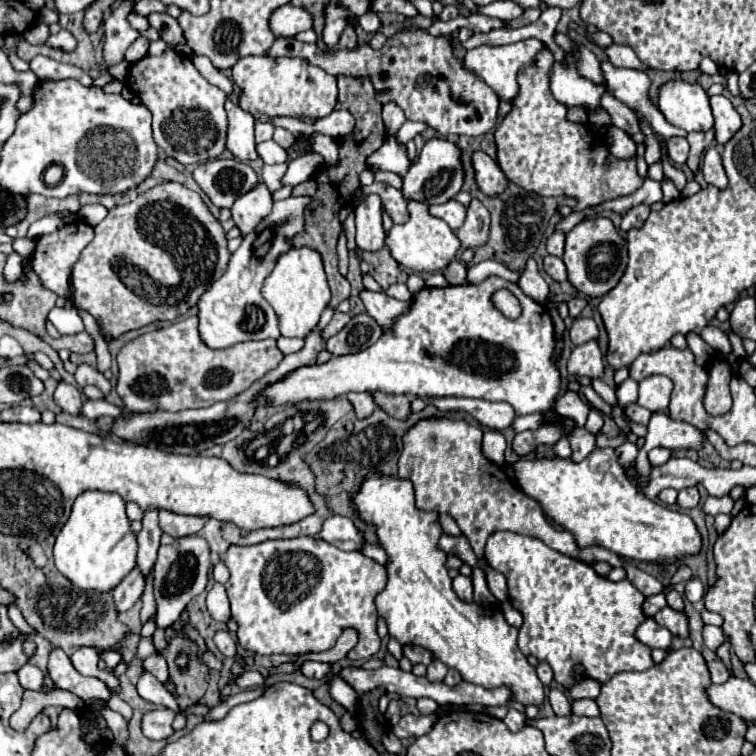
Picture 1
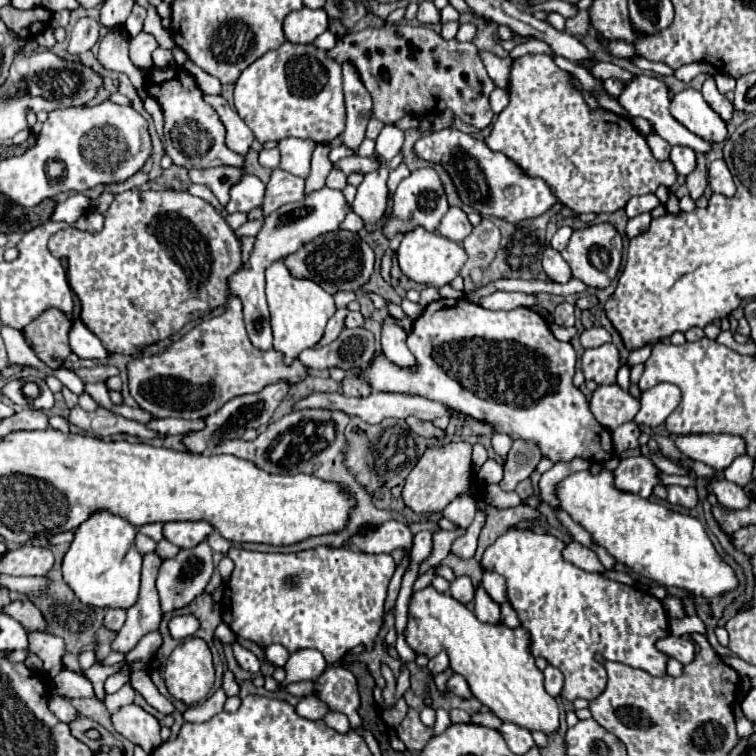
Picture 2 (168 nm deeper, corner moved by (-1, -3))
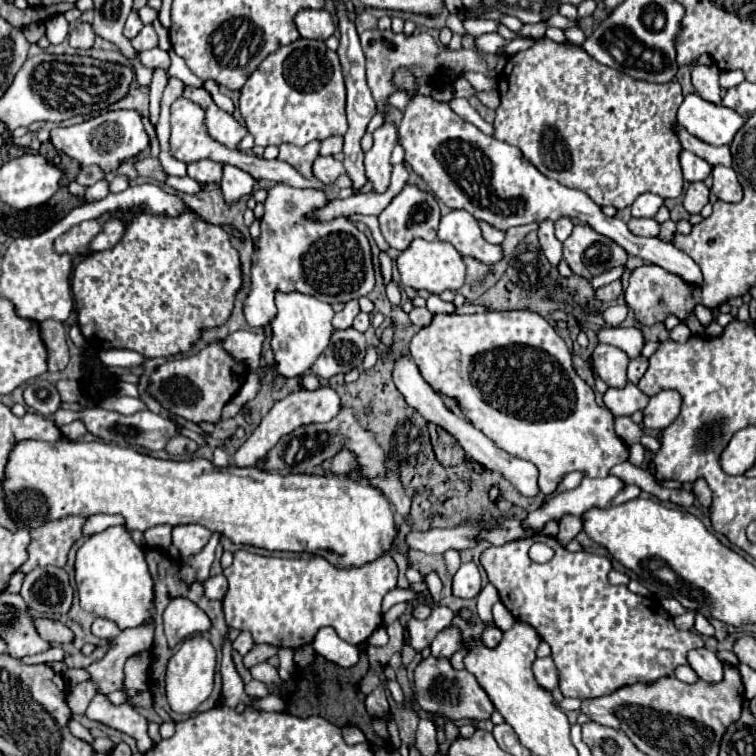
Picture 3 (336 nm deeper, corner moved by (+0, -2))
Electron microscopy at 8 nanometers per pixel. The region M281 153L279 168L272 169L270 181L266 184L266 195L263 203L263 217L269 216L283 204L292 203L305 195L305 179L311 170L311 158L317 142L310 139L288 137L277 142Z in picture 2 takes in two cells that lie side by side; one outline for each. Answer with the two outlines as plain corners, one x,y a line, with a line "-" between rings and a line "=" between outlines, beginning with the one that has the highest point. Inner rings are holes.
288,137
277,143
281,153
279,168
306,179
311,170
311,158
317,142
310,139
=
280,168
272,169
270,181
265,186
263,217
269,216
283,204
298,201
305,195
305,179

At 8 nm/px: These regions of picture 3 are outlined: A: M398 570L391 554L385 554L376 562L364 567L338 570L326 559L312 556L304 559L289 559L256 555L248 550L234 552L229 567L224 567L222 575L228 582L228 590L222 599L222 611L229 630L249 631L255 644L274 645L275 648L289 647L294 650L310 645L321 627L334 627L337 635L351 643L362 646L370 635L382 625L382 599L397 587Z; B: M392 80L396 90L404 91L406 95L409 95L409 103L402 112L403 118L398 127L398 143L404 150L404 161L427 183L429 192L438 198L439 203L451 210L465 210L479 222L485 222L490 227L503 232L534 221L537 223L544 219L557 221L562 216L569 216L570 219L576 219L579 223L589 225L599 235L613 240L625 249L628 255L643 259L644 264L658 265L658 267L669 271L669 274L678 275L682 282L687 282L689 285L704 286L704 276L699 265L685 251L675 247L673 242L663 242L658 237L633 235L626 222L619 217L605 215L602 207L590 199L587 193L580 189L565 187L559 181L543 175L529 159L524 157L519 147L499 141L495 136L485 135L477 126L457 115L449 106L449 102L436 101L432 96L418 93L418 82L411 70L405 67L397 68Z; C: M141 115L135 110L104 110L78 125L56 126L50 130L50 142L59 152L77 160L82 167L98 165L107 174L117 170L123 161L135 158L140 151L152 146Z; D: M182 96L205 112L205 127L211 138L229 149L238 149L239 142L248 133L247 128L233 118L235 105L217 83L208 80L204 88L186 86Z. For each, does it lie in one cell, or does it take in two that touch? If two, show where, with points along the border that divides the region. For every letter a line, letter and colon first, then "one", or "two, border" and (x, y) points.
A: one
B: one
C: one
D: two, border (205, 87), (212, 100), (220, 108), (231, 114)

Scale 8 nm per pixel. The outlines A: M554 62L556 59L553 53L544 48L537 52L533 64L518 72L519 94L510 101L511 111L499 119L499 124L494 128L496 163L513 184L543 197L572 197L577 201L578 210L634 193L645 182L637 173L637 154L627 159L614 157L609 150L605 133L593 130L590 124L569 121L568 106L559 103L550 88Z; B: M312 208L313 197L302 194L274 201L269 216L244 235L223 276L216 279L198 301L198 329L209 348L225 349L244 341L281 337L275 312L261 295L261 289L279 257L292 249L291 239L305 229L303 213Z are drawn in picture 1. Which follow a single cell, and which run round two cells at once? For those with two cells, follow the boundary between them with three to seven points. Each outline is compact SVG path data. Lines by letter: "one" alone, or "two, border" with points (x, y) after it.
A: one
B: one

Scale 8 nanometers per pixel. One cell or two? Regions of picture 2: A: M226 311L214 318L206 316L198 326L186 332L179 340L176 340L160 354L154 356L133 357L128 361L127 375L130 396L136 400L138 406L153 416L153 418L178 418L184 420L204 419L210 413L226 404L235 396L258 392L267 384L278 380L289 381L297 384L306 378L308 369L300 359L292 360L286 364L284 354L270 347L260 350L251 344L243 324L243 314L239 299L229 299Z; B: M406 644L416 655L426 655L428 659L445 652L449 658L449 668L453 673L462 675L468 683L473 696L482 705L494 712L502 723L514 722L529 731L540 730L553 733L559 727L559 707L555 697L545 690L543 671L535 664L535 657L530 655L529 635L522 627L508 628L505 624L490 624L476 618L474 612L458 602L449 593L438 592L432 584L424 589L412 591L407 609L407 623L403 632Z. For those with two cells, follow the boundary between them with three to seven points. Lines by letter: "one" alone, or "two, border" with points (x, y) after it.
A: one
B: one

